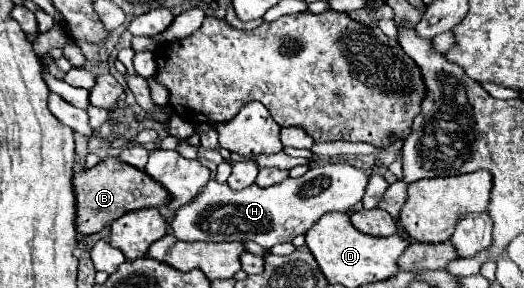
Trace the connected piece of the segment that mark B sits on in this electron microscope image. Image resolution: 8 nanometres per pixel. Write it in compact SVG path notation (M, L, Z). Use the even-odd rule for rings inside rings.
M104 159L94 169L86 169L74 175L74 191L76 191L76 231L80 237L98 233L102 227L110 225L114 219L122 217L132 209L144 207L162 207L172 201L168 191L156 183L156 179L144 175L144 171L120 163L118 159Z

